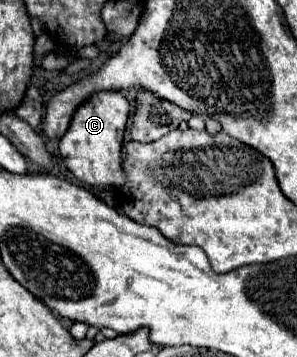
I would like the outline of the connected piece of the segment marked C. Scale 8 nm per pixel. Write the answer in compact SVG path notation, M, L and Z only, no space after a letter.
M99 91L89 97L73 115L67 133L59 141L59 153L65 167L89 187L113 191L125 183L123 171L123 135L129 121L129 101L121 93Z

